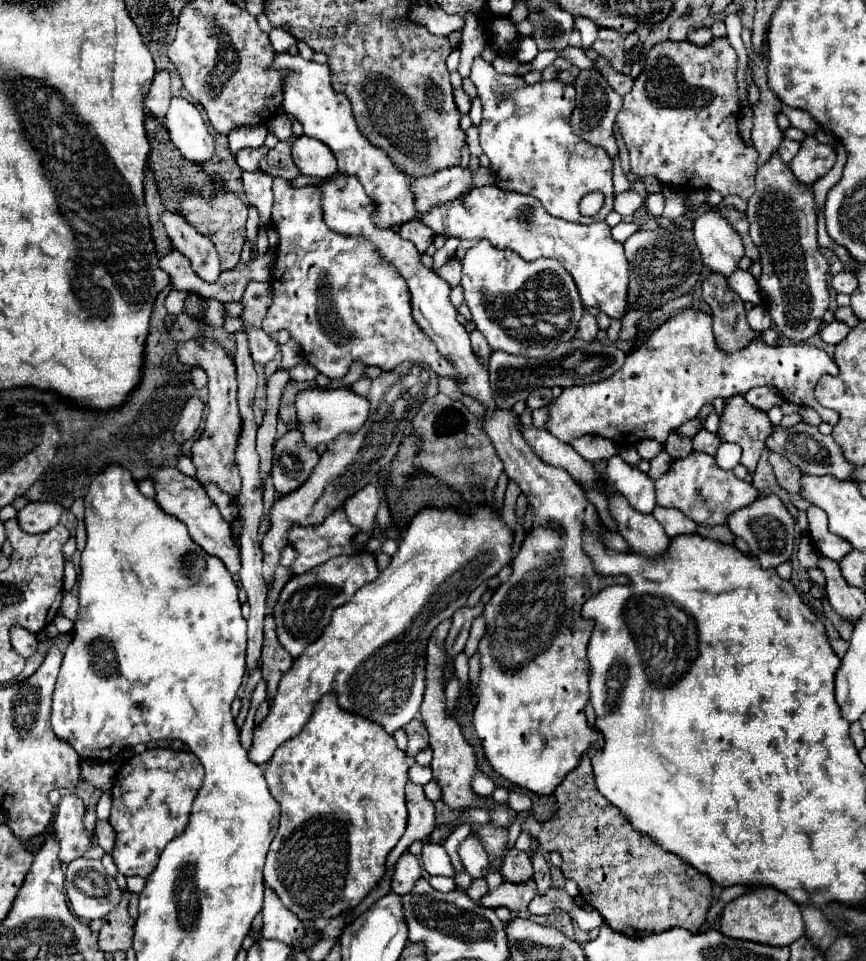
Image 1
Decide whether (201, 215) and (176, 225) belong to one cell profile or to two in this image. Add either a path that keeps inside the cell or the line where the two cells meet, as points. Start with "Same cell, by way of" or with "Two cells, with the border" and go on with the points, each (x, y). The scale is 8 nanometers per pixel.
Two cells, with the border (181, 214), (191, 225), (195, 226), (195, 229), (199, 230), (199, 233), (205, 235), (214, 243), (220, 257), (222, 271)

